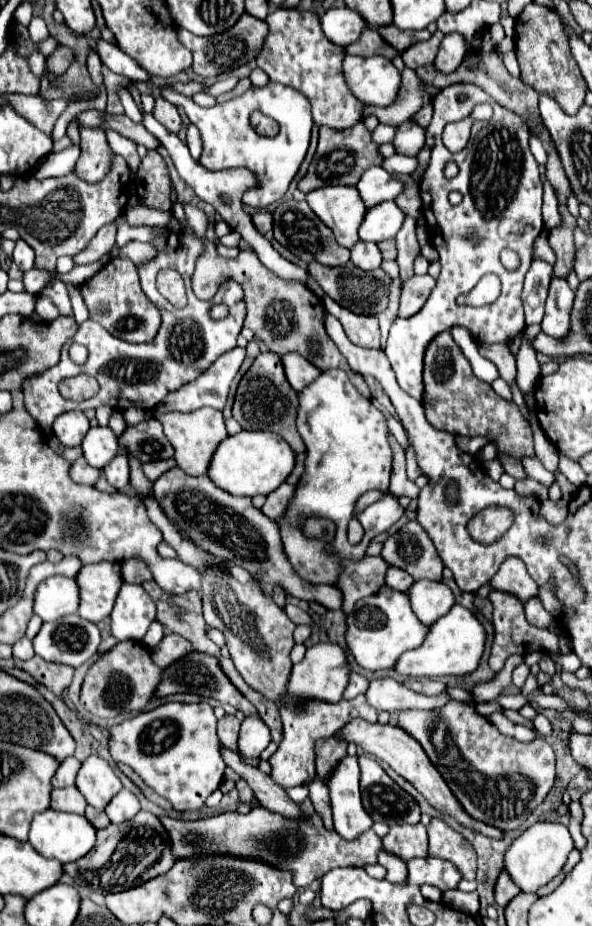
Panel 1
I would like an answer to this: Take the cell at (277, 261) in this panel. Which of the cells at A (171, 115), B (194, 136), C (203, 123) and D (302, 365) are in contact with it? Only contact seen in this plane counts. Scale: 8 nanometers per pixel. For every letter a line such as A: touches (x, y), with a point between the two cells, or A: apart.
A: touches (163, 125)
B: touches (190, 152)
C: touches (232, 168)
D: apart

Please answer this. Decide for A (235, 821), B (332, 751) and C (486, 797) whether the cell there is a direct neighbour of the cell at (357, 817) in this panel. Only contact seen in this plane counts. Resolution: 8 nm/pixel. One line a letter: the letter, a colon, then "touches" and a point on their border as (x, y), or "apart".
A: touches (349, 839)
B: touches (335, 767)
C: apart

